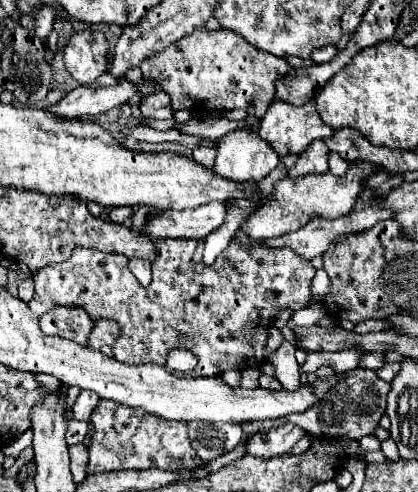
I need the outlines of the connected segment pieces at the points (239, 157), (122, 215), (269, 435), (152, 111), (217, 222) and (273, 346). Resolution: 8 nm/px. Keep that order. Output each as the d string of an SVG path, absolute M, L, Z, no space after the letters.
M236 129L218 141L214 171L234 181L260 181L276 165L280 157L254 129Z
M114 207L108 217L110 217L112 223L126 223L132 215L134 215L132 207Z
M284 423L282 427L270 429L270 431L260 431L258 435L248 437L244 443L246 455L270 459L270 457L280 457L288 453L294 443L304 435L304 431L292 423Z
M158 91L150 97L146 97L140 103L140 111L144 117L154 117L154 119L172 119L174 109L170 107L170 97L164 95L164 91Z
M206 203L186 211L158 211L156 217L142 227L142 233L154 237L206 239L226 221L226 215L228 205L224 203Z
M272 326L269 329L268 337L268 351L269 353L274 352L281 344L285 341L281 331L276 327Z

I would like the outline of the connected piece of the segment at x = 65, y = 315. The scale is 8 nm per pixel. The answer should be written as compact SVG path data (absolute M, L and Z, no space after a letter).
M56 307L54 311L40 317L40 327L46 335L58 335L76 341L78 345L86 345L88 333L92 331L94 323L82 309Z

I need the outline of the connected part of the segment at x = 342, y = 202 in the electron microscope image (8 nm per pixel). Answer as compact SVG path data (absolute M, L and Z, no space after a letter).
M350 163L346 175L336 177L334 173L314 173L306 177L286 177L276 183L272 197L258 207L252 217L242 225L242 231L248 233L252 239L266 239L266 237L280 237L304 227L314 215L322 215L324 219L338 219L352 211L354 203L360 195L360 185L376 173L378 167L358 167L358 163Z

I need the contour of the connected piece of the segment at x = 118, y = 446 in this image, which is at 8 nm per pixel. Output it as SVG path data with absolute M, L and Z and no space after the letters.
M100 399L94 413L90 415L92 435L90 435L90 463L86 473L104 473L118 469L194 469L202 465L202 459L192 451L186 423L168 421L146 411L134 411L134 407L122 407L122 403L110 403L110 399Z

